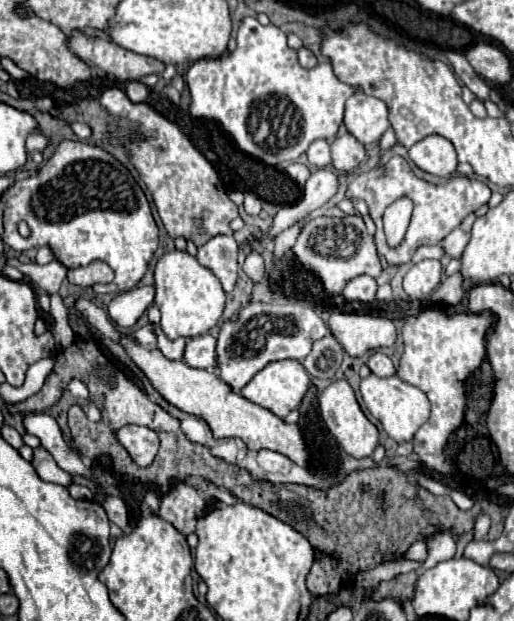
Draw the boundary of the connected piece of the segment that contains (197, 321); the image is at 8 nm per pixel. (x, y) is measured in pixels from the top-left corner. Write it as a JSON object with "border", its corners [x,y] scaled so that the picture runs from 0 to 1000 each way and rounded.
{"border":[[[331,404],[307,417],[304,436],[304,491],[315,504],[311,527],[327,546],[385,543],[424,523],[436,501],[436,469],[416,440],[393,430],[374,411],[354,404]]]}

